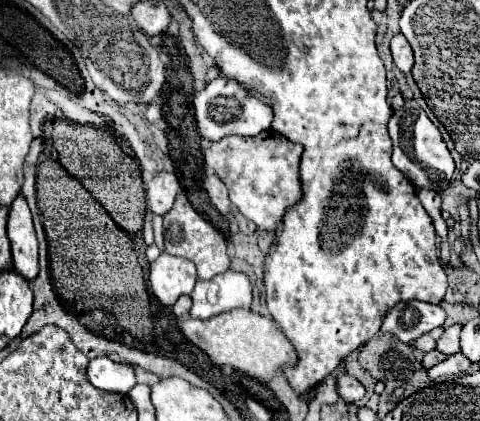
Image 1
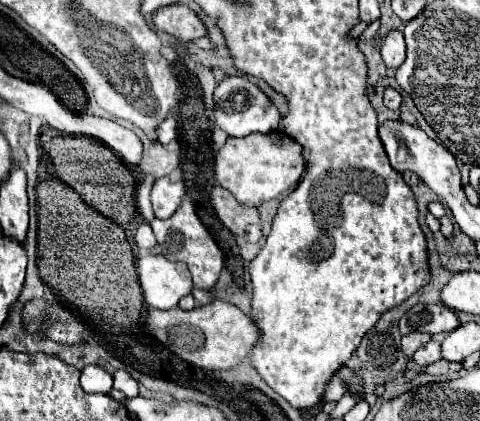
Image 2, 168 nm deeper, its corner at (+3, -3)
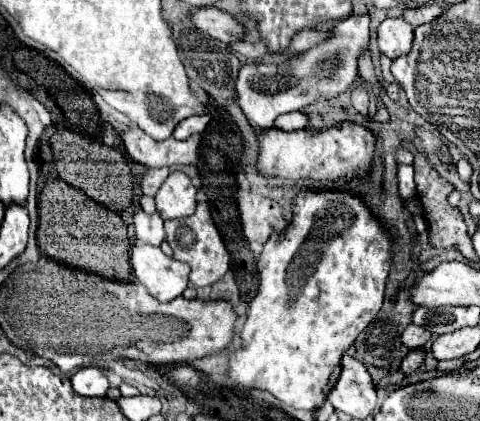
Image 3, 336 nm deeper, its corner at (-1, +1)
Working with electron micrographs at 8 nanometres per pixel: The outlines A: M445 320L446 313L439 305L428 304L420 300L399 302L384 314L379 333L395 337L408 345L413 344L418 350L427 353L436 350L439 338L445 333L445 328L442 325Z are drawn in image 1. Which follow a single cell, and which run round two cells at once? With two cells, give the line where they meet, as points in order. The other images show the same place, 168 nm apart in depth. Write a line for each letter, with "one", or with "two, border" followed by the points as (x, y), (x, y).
A: two, border (442, 325), (420, 335), (413, 343)

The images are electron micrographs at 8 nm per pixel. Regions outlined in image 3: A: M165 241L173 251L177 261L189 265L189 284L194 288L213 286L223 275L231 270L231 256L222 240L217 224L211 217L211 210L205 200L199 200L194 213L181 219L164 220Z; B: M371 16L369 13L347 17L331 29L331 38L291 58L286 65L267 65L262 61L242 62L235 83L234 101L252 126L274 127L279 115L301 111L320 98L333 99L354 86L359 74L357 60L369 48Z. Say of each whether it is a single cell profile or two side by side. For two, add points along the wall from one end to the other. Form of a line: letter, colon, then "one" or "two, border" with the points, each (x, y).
A: one
B: one

